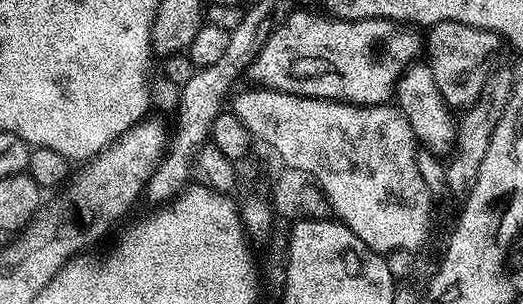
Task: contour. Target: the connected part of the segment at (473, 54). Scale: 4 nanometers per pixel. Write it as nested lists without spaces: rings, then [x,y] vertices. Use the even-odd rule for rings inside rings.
[[[436,22],[428,27],[427,65],[431,76],[435,76],[435,84],[450,108],[467,108],[483,92],[483,84],[487,80],[491,63],[489,57],[497,50],[498,35],[492,30],[480,30],[458,22]]]

